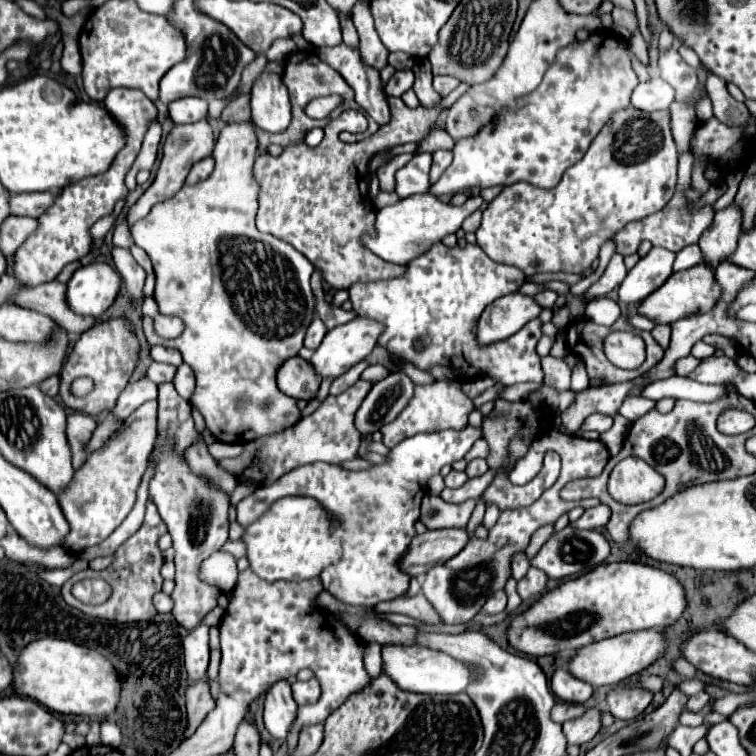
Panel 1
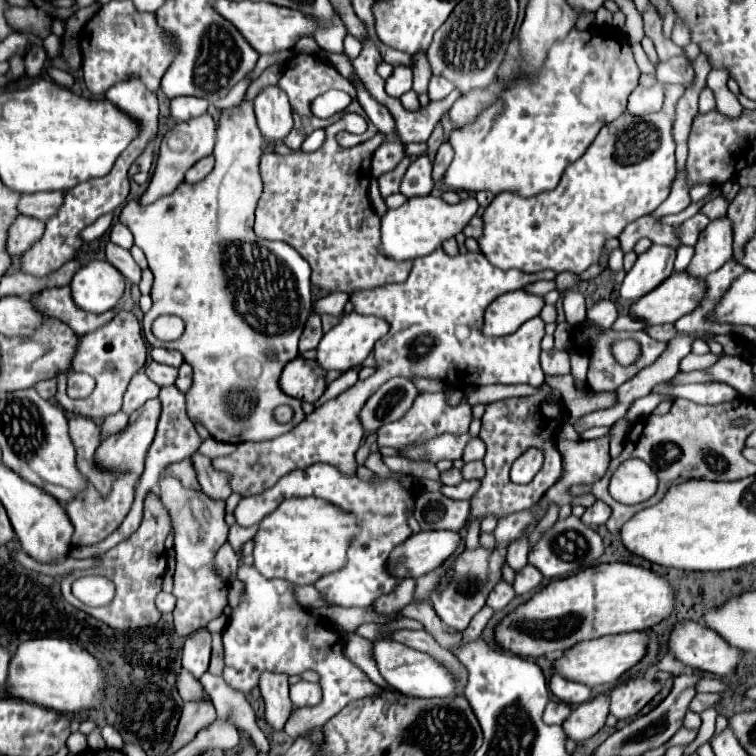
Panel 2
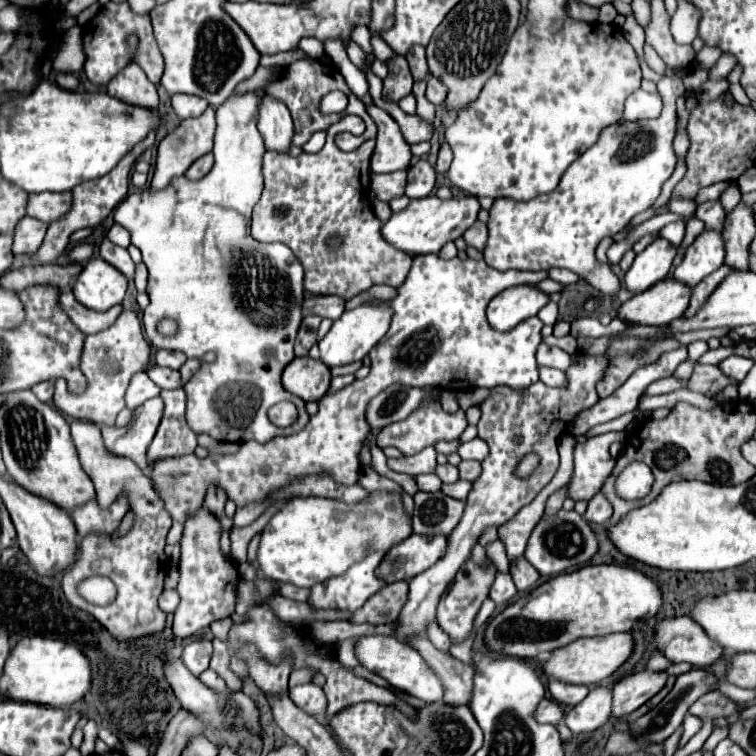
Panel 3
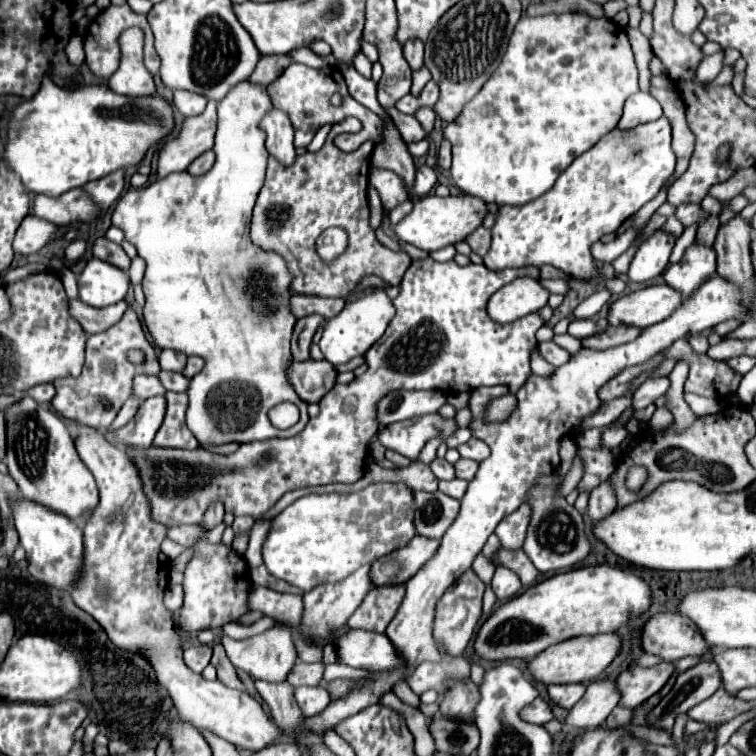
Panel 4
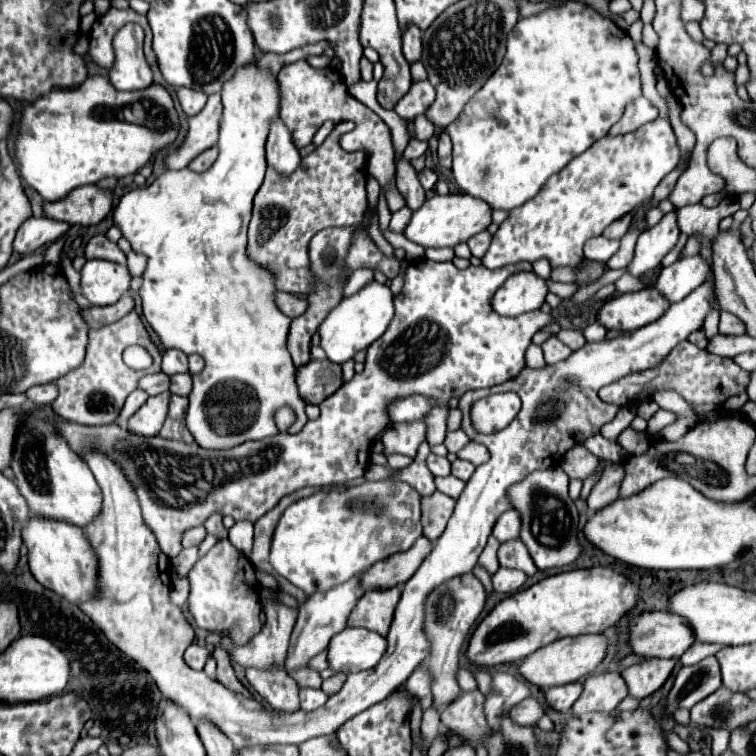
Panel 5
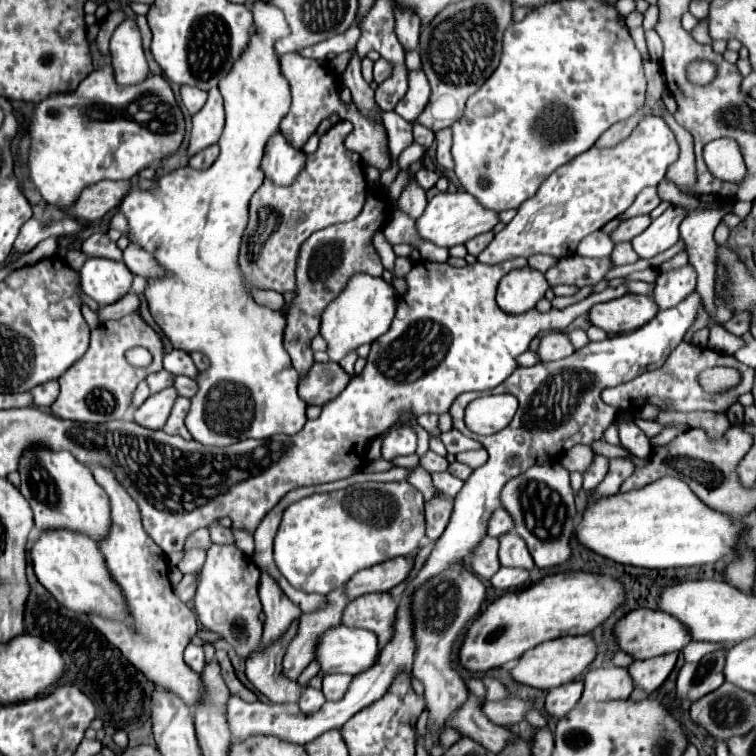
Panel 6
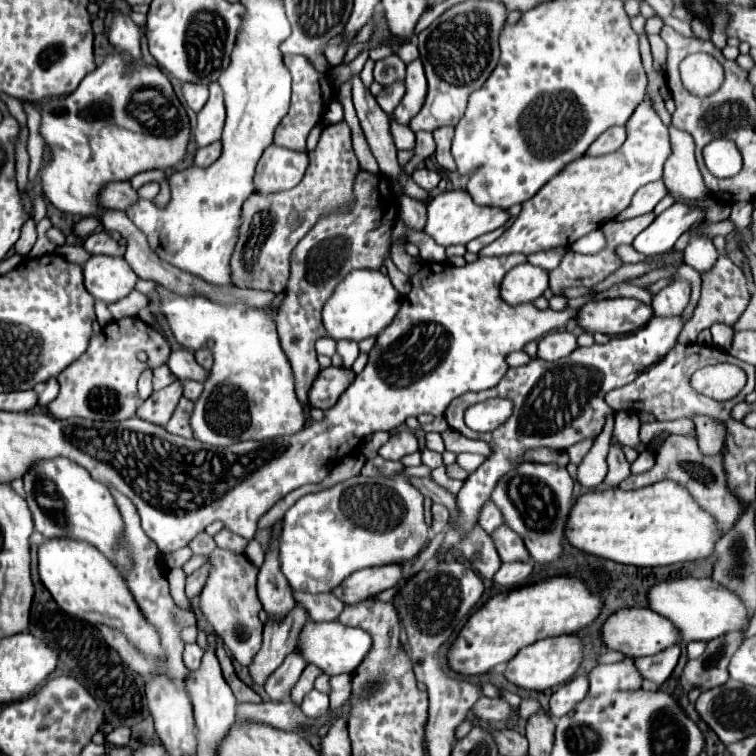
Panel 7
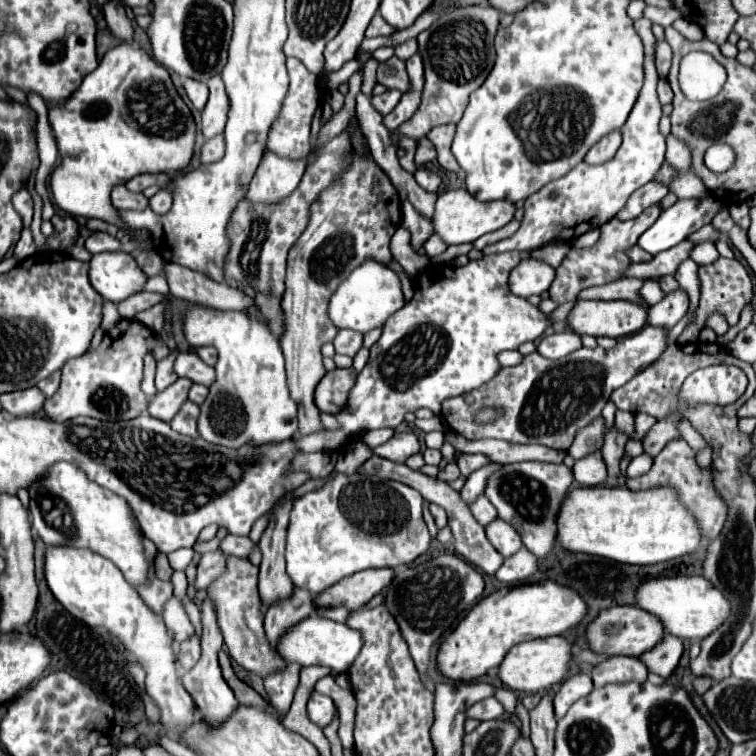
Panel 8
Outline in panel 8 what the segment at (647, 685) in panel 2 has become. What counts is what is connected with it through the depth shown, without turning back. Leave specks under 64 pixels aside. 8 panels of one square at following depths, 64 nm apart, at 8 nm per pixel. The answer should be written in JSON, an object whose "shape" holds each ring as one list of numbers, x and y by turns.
{"shape":[[668,634,652,650,644,652,644,656,640,656,640,660,646,664,646,668,650,672,656,672,656,674,668,678,672,674,672,670,676,668,680,656,682,656,682,640]]}

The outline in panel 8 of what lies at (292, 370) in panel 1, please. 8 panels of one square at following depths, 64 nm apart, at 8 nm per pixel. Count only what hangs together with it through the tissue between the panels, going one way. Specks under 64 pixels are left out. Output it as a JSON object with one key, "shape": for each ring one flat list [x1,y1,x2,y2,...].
{"shape":[[336,368,334,372,328,372,320,384,316,386,316,406,326,414,336,414,346,408,348,404,348,392,356,382,356,372,346,368]]}

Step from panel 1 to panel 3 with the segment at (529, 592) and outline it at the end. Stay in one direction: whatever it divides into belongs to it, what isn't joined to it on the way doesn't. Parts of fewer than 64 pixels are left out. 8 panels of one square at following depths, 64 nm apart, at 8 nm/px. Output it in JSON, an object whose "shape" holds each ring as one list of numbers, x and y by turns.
{"shape":[[520,556,518,560,510,562,510,574,512,574,518,590,532,588,538,582,538,578,540,578,536,568,532,568,532,564,528,564,528,560,524,556]]}

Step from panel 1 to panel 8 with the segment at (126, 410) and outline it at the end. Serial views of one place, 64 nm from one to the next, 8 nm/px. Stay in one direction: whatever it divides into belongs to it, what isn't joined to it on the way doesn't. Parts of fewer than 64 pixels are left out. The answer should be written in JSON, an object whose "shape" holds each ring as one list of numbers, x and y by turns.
{"shape":[[172,350,166,358,158,360,158,368,156,368,156,388,164,390,170,384,174,384,178,380,176,372,174,372,174,360,178,356,178,350]]}

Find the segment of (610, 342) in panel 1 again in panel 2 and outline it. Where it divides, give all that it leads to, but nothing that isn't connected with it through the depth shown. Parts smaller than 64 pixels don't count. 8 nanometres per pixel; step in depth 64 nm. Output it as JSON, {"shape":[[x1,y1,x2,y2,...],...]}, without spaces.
{"shape":[[622,340,614,344,614,356,620,360,620,364,632,364,638,356,638,344,632,340]]}

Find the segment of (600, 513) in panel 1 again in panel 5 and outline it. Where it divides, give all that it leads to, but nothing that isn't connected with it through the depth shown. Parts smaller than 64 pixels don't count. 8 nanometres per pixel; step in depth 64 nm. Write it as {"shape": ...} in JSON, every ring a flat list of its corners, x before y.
{"shape":[[614,462,608,466,608,470,604,470,600,482,592,488,592,492,586,500,590,512,604,508,606,504,612,504,618,498,618,488,620,488,620,482,624,478,624,472,626,472,626,468,620,462]]}

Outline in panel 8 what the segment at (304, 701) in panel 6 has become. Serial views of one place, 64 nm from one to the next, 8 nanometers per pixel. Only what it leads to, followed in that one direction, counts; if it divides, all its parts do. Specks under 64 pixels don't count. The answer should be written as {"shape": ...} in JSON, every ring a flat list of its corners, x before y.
{"shape":[[314,692,308,700,308,718,320,728,324,728,334,720,334,716,336,716,336,704,332,702,332,698]]}

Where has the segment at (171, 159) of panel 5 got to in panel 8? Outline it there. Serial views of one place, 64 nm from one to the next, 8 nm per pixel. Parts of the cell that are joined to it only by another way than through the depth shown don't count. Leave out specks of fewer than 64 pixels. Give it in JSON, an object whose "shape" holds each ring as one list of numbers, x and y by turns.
{"shape":[[212,76,208,80,208,88,210,88,210,98,206,108,202,110,202,134,206,140,224,132,228,110,230,110,230,102,228,102,228,94,222,78]]}

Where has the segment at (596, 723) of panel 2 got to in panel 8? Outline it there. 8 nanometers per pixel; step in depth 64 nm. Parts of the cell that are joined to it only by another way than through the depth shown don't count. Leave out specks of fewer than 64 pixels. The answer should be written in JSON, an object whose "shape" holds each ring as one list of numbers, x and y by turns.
{"shape":[[612,656,592,668,594,686,604,686,612,682,638,680,644,682,648,676,646,666,634,656]]}

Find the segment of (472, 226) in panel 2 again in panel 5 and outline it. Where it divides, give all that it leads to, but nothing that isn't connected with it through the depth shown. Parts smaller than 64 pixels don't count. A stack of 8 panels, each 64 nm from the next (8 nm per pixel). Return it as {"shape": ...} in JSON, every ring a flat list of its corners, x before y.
{"shape":[[484,230,484,232,476,234,476,236,472,236,472,238,468,240,468,246,470,246,472,256,482,258,482,256,484,256,484,252,488,250,488,246,490,246,490,240,492,240,492,234,490,234,488,230]]}

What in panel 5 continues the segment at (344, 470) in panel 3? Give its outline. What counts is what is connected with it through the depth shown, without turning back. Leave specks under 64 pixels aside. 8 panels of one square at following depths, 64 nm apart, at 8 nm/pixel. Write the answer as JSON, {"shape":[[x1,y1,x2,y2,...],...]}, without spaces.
{"shape":[[420,260,412,262,404,276,404,288,394,298,396,314,392,324,376,344,370,344,366,366,360,374,356,374,350,382,342,384,342,388,326,398,320,408,318,420,306,424,306,428,298,434,278,432,276,436,264,440,248,440,228,450,206,450,196,442,184,444,182,440,166,440,162,436,140,436,128,432,126,426,118,422,104,424,104,426,82,426,74,422,66,422,60,418,50,418,60,436,68,442,68,446,82,458,86,452,102,452,116,464,120,464,124,476,134,486,138,502,142,506,142,516,148,528,154,532,158,546,170,558,178,556,182,550,182,534,190,528,202,526,214,512,222,516,232,516,234,520,248,520,256,522,268,510,272,510,282,496,306,488,306,486,324,486,334,482,346,482,358,476,364,476,368,468,370,448,378,434,390,424,388,418,388,404,396,398,408,398,412,394,420,394,430,398,438,408,448,408,452,398,460,398,468,390,476,388,492,388,506,380,512,380,516,372,520,372,524,364,524,352,532,342,532,336,546,328,548,324,556,322,560,328,568,328,572,316,582,312,582,304,566,308,558,316,544,314,540,310,504,318,498,316,492,308,494,292,504,284,504,280,522,270,532,270,530,262,508,264,496,270,486,266,468,266,458,270,452,262,432,262]]}

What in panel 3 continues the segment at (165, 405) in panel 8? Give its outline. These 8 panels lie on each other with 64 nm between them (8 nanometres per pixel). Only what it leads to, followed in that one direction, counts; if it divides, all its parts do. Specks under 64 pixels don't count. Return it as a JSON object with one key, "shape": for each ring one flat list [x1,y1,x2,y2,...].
{"shape":[[156,396,152,400,146,400,140,410,134,410,134,418,126,428,102,428,106,448,118,456,134,460,140,468,144,468,146,450,162,420,162,410,164,402]]}

